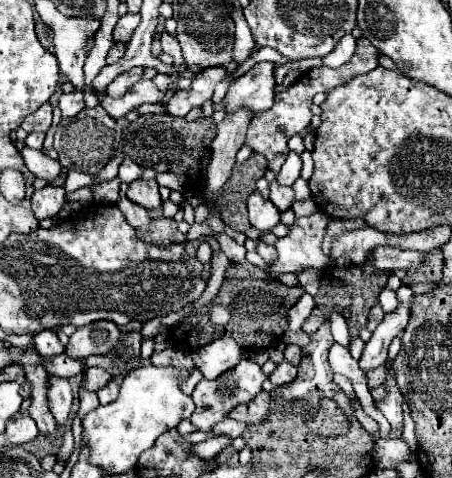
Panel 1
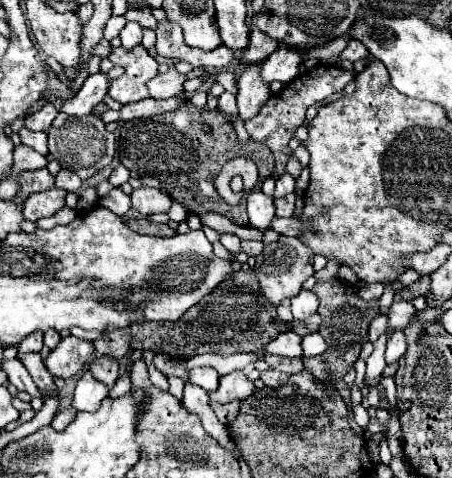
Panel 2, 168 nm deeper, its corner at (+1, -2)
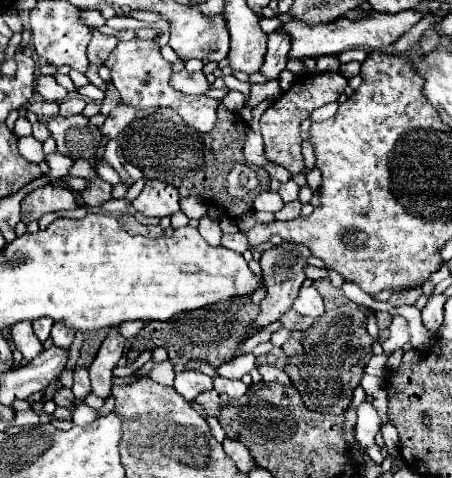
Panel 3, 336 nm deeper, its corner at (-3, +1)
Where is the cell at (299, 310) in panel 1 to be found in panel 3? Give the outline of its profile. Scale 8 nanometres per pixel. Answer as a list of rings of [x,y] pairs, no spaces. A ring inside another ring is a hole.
[[[303,286],[293,308],[303,314],[303,316],[311,316],[311,318],[319,318],[323,314],[323,298],[321,294],[313,288],[313,286]]]

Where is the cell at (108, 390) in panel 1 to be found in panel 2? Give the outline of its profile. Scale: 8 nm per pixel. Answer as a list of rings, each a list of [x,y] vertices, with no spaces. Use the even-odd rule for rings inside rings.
[[[103,355],[103,357],[99,357],[99,359],[95,359],[95,361],[91,363],[89,371],[91,371],[91,375],[93,375],[97,381],[105,383],[105,385],[111,389],[111,387],[115,385],[117,377],[119,377],[119,361],[113,359],[113,357]]]

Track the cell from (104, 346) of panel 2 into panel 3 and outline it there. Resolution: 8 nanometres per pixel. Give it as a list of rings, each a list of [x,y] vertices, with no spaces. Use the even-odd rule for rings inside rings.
[[[125,322],[125,324],[119,326],[121,336],[127,338],[127,340],[131,340],[133,336],[137,336],[137,332],[139,332],[141,328],[143,328],[143,322]]]

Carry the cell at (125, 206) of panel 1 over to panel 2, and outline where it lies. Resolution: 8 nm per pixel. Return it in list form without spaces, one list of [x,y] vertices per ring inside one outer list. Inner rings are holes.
[[[119,187],[117,189],[111,189],[105,197],[99,197],[99,205],[117,213],[117,215],[127,215],[129,209],[131,209],[131,201],[129,201],[129,195],[125,195]]]

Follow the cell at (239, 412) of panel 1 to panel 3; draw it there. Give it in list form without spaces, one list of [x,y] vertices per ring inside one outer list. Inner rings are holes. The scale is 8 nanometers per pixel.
[[[215,390],[203,392],[203,394],[197,396],[197,402],[201,402],[203,408],[205,408],[205,412],[211,414],[211,416],[219,416],[219,414],[221,414],[221,408],[227,404],[227,400],[229,400],[227,396],[217,394]]]

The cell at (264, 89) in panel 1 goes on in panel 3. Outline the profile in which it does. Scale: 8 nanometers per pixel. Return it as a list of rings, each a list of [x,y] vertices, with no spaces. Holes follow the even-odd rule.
[[[403,10],[399,14],[373,12],[371,16],[361,18],[361,20],[339,18],[337,22],[323,24],[323,26],[303,26],[301,22],[289,20],[285,24],[281,24],[277,30],[283,30],[285,34],[291,36],[291,50],[287,54],[289,60],[305,60],[305,58],[319,58],[319,56],[325,56],[325,54],[341,54],[341,52],[351,50],[351,48],[363,48],[363,50],[371,48],[369,52],[381,50],[383,46],[389,46],[389,44],[397,42],[419,20],[421,20],[419,10]]]

